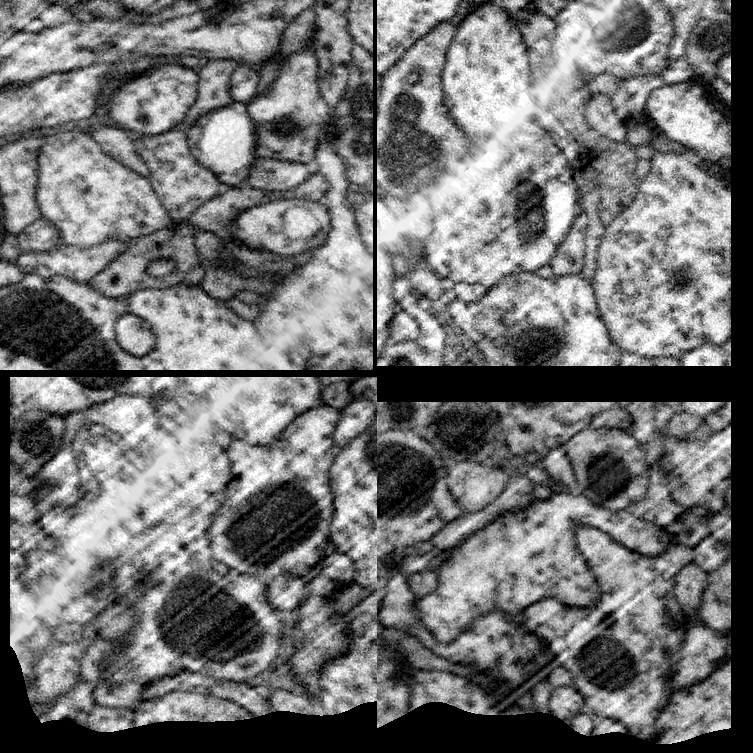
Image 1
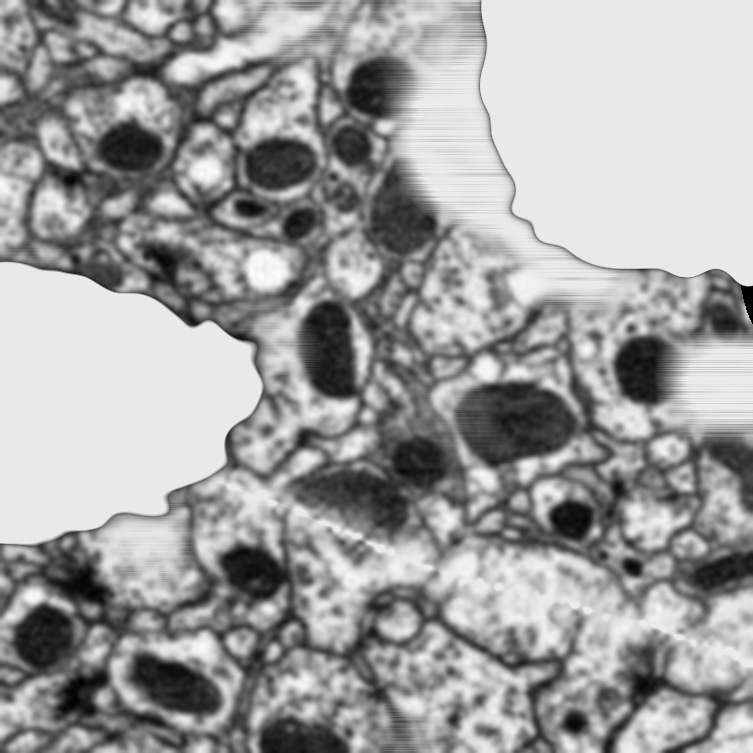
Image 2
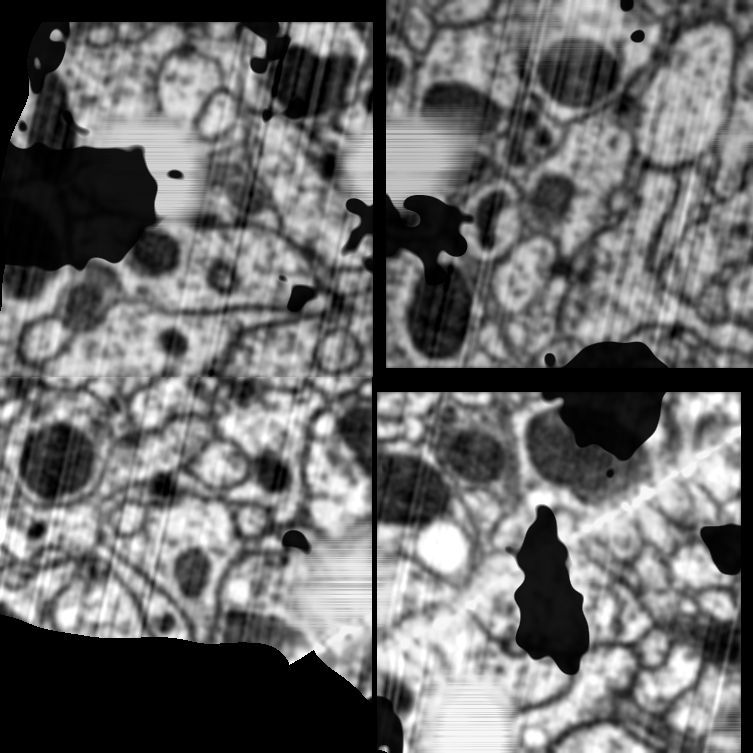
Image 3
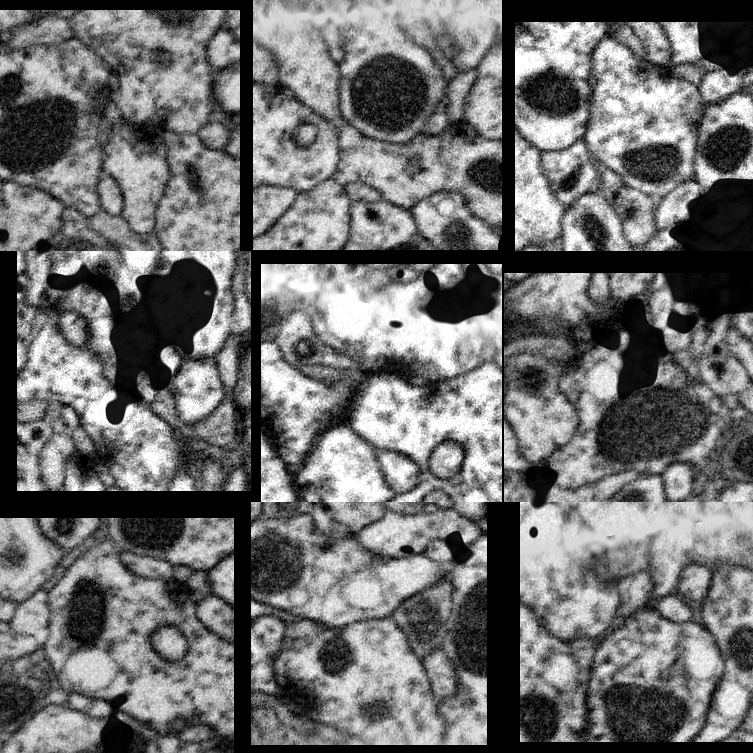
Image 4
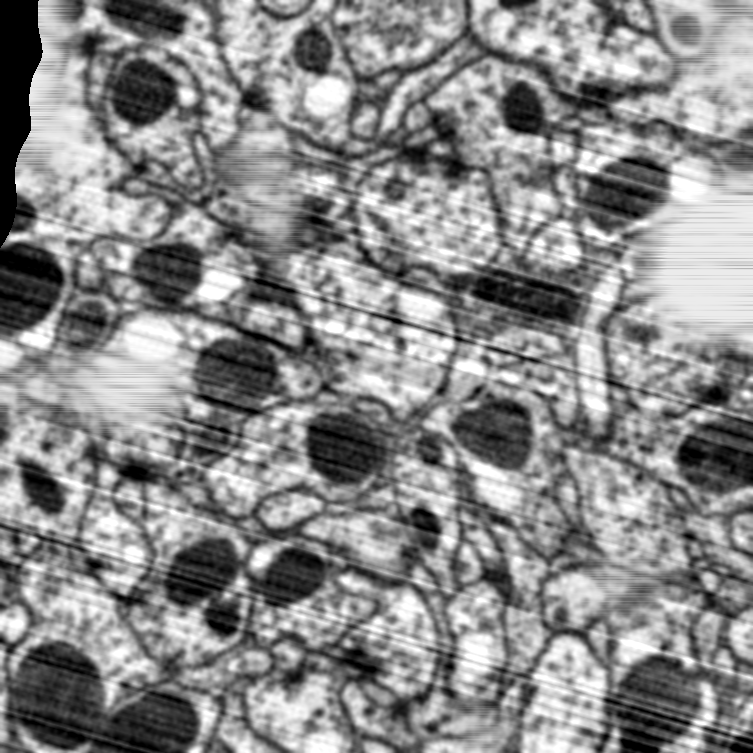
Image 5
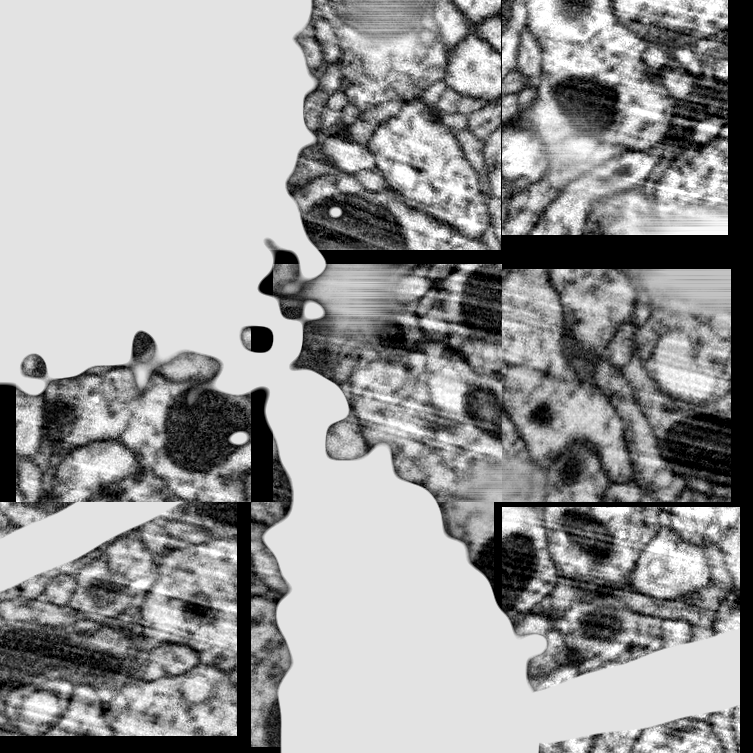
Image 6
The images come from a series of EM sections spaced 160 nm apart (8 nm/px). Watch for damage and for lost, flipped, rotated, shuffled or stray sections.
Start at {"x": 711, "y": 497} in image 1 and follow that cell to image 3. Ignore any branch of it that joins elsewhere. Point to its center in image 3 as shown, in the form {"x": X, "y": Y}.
{"x": 694, "y": 567}

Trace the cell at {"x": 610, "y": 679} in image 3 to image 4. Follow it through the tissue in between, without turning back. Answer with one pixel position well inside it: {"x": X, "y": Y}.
{"x": 401, "y": 475}

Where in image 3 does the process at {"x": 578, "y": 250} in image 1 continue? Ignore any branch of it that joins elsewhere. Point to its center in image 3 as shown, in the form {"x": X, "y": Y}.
{"x": 659, "y": 342}

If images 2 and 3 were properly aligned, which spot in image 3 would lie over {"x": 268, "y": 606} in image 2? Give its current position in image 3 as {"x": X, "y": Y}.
{"x": 273, "y": 501}

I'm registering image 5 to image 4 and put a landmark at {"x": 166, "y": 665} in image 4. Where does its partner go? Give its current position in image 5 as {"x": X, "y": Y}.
{"x": 346, "y": 305}

